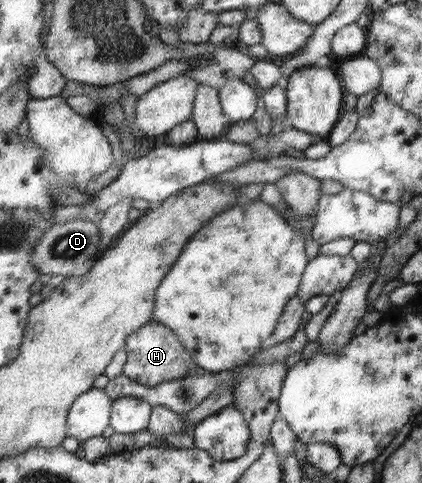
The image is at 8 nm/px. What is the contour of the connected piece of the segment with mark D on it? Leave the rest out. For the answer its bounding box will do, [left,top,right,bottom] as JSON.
[32,219,108,276]

